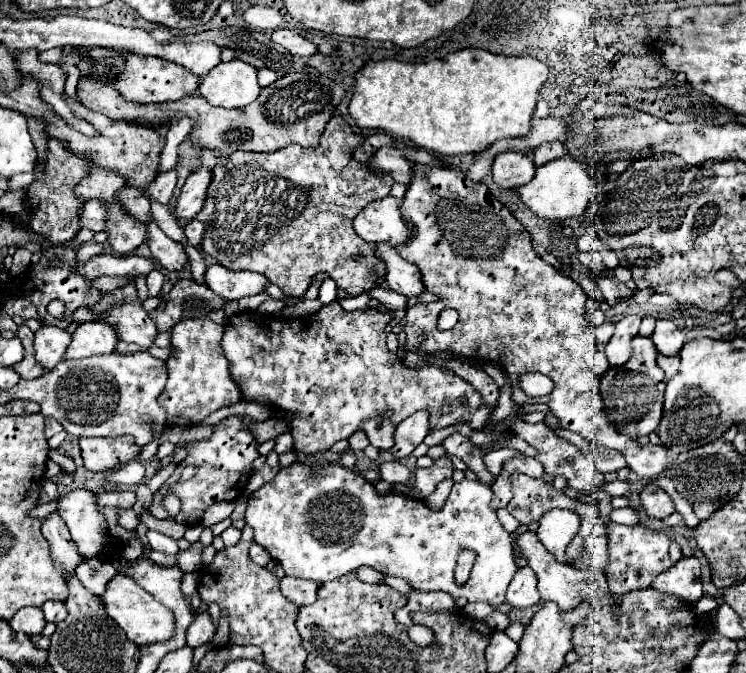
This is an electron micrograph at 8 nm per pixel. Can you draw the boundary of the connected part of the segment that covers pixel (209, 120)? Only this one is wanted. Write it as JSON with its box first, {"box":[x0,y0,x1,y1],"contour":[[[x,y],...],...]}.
{"box":[76,74,348,154],"contour":[[[286,74],[284,78],[276,80],[274,84],[266,86],[262,90],[262,94],[258,96],[258,100],[254,100],[252,104],[244,106],[244,108],[234,108],[234,110],[228,110],[228,108],[218,108],[218,106],[212,106],[208,104],[202,96],[190,96],[190,98],[182,98],[178,102],[164,102],[164,104],[134,104],[134,102],[126,102],[118,90],[114,90],[110,84],[106,82],[98,82],[90,76],[82,76],[78,80],[78,88],[76,88],[76,96],[78,100],[88,106],[90,110],[94,112],[100,112],[108,118],[114,118],[114,120],[126,120],[126,122],[136,122],[136,120],[150,120],[150,122],[156,122],[160,126],[168,126],[172,120],[176,120],[178,116],[190,116],[194,126],[192,126],[192,140],[194,144],[198,146],[204,146],[204,148],[210,148],[210,150],[216,150],[220,154],[230,154],[230,152],[236,152],[236,150],[248,150],[248,152],[276,152],[288,144],[300,144],[302,148],[316,148],[318,146],[318,140],[324,132],[324,126],[328,124],[328,120],[332,118],[336,106],[342,102],[342,98],[346,96],[348,92],[348,86],[342,84],[342,82],[334,82],[334,80],[328,80],[326,76],[310,76],[310,74]]]}

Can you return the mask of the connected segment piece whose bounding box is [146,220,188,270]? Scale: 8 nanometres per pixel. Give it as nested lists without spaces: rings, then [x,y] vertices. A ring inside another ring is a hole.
[[[150,220],[147,225],[146,244],[152,252],[152,256],[166,268],[166,270],[182,270],[182,266],[188,262],[182,244],[168,238],[156,224],[156,220]]]

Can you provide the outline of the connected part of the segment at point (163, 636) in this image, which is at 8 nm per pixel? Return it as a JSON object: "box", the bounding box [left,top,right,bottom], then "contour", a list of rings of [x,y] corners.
{"box":[100,574,174,646],"contour":[[[116,574],[106,584],[106,590],[100,596],[100,600],[106,608],[106,614],[126,632],[128,640],[132,640],[134,644],[142,646],[142,644],[162,642],[162,640],[168,640],[172,636],[172,630],[174,630],[172,612],[166,606],[162,606],[160,602],[156,602],[140,584],[130,580],[126,574]]]}

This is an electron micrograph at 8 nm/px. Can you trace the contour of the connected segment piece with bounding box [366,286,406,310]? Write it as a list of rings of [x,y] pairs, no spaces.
[[[372,286],[370,290],[366,290],[366,294],[374,300],[378,300],[380,304],[384,304],[386,308],[394,310],[394,308],[406,308],[406,298],[392,292],[390,288],[382,288],[382,286]]]

